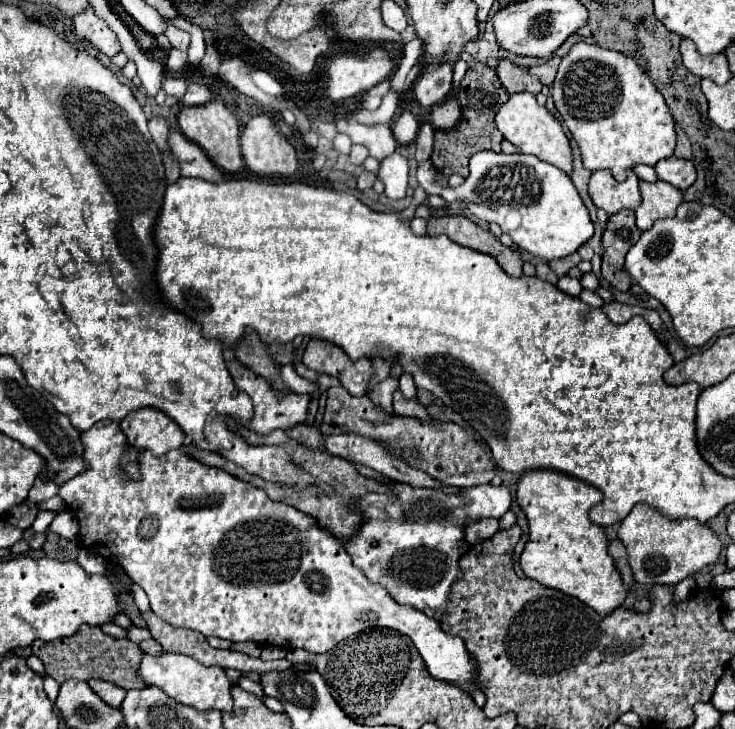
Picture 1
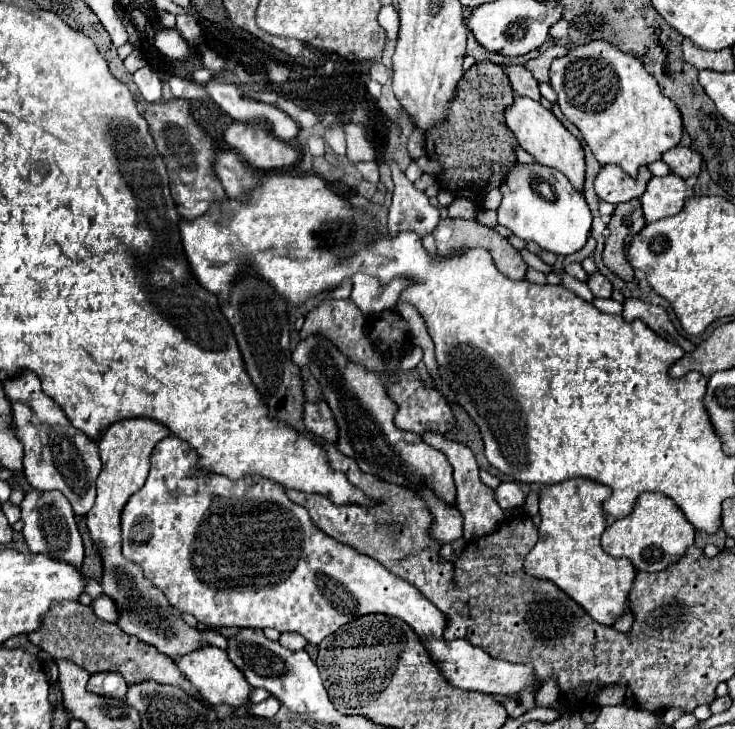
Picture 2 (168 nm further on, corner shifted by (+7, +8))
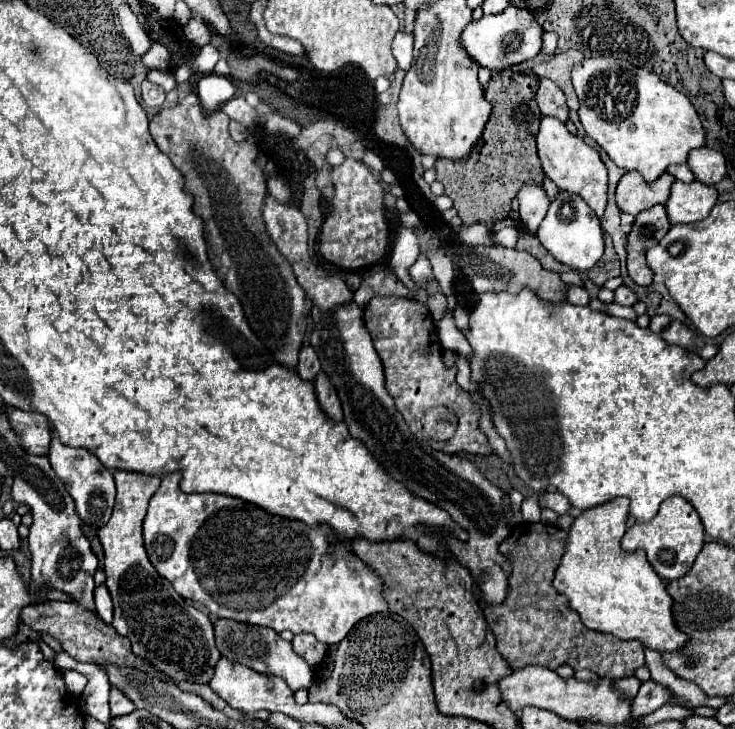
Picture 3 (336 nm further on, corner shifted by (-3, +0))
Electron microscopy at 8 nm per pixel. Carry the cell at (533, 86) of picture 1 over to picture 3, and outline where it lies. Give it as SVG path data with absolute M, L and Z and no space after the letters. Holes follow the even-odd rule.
M539 78L539 88L535 94L535 100L537 100L541 114L567 122L569 108L565 104L565 94L561 92L561 88L555 82L551 82L549 78Z

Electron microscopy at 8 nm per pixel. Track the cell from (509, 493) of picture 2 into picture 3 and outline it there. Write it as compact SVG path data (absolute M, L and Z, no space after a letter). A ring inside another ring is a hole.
M545 492L545 494L539 494L539 506L541 508L549 508L549 510L553 510L553 512L557 512L557 514L567 514L567 510L569 510L569 500L563 496L563 494L559 494L559 492Z

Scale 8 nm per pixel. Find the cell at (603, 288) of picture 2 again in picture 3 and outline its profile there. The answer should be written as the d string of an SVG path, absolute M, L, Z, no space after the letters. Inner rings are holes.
M619 286L615 290L615 302L623 304L623 306L633 306L637 302L637 298L635 298L635 294L627 286Z

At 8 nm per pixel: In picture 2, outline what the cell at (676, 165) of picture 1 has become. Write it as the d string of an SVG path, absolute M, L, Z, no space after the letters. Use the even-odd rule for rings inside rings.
M675 146L673 150L665 152L663 160L667 162L667 166L671 168L673 174L677 174L685 180L691 176L697 176L703 166L703 156L697 150L683 148L683 146Z

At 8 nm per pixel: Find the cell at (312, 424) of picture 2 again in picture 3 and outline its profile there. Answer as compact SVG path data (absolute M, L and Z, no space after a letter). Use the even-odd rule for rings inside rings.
M319 372L319 376L315 378L315 396L317 396L319 408L325 412L325 416L331 422L337 424L339 420L343 420L343 410L341 410L339 398L335 394L335 388L331 386L329 378L323 372Z

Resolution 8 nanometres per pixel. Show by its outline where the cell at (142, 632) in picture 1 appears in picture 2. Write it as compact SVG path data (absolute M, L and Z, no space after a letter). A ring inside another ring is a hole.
M101 594L99 598L93 598L91 608L93 608L97 618L109 620L109 622L117 622L117 608L113 608L113 602L109 600L109 596Z

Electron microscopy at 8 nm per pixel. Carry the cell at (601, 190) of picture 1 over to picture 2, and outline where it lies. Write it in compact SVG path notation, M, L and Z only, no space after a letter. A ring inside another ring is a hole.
M607 164L595 178L595 192L603 202L623 204L633 198L641 198L649 180L651 172L647 168L641 168L639 176L631 178L619 166Z

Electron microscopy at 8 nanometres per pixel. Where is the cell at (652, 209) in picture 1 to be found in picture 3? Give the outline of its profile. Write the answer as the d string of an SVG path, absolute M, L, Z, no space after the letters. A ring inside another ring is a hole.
M673 182L671 194L665 202L667 218L669 222L675 224L689 224L689 222L699 222L709 216L711 208L717 202L717 190L711 186L705 186L701 182Z

